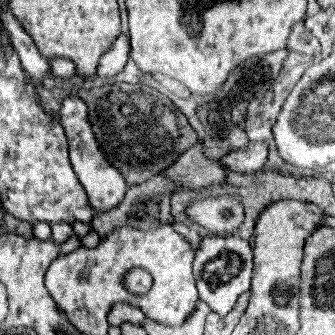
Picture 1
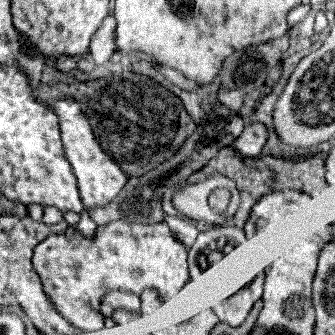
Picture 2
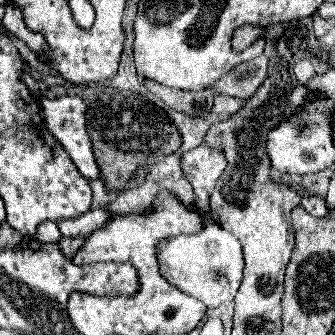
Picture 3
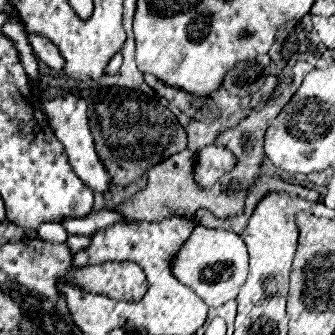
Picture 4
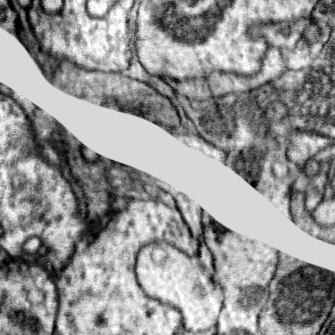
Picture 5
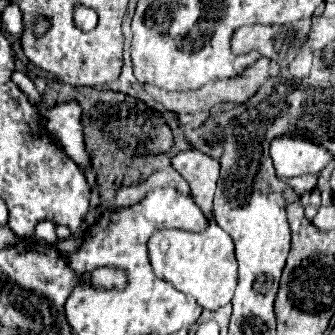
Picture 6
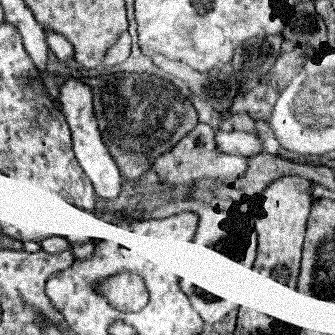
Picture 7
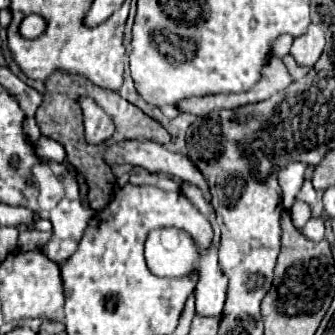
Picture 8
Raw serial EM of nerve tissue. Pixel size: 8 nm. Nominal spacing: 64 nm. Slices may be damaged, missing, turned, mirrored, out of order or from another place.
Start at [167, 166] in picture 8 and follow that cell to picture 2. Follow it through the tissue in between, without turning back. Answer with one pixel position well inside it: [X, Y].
[254, 138]

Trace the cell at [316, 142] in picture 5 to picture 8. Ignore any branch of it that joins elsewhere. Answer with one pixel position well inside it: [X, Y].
[291, 178]

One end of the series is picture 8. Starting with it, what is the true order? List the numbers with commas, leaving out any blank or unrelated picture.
8, 5, 6, 3, 4, 7, 1, 2

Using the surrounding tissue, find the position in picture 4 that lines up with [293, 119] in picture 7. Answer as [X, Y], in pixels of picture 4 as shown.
[288, 134]

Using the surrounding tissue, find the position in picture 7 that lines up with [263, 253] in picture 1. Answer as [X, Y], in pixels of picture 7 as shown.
[270, 233]

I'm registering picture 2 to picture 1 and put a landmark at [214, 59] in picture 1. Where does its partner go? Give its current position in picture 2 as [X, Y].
[206, 47]

